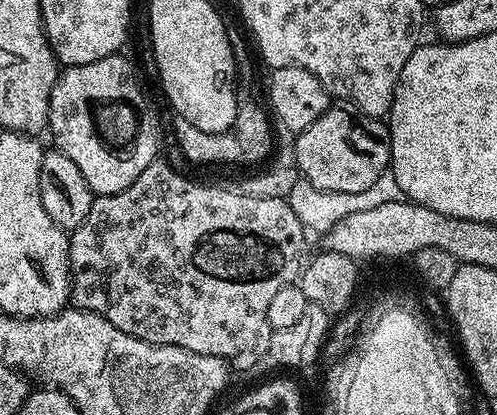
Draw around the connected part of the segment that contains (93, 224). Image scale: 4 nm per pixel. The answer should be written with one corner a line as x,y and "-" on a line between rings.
156,159
136,175
136,183
132,183
124,191
112,195
95,196
92,207
84,219
84,223
72,230
70,238
70,301
73,308
87,309
90,313
100,315
112,323
112,327
120,327
128,335
136,339
144,339
157,345
175,345
188,351
196,351
200,355
220,357
235,370
250,369
258,365
269,354
270,334
268,323
268,306
272,298
278,294
280,287
288,287
299,280
300,270
304,264
302,257
302,233
304,226
292,211
289,200
280,197
249,197
230,189
217,189
214,185
201,185
198,181
189,181
182,173
177,173
168,162

